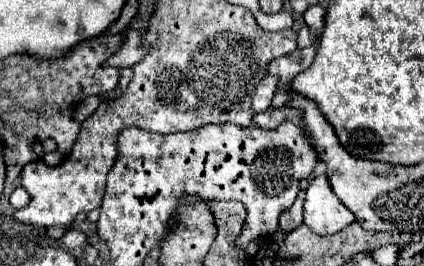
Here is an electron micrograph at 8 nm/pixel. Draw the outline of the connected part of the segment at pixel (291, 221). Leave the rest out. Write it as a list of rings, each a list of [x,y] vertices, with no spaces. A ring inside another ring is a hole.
[[[303,193],[297,197],[297,201],[293,203],[291,209],[287,209],[281,217],[279,217],[279,229],[283,231],[293,231],[303,223]]]

